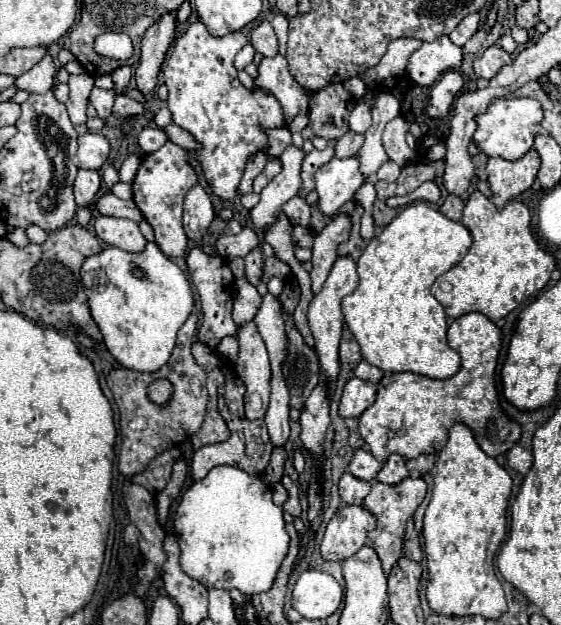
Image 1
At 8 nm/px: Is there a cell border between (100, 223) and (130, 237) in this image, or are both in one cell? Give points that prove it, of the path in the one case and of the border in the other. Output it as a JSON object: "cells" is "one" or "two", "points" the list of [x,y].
{"cells":"one","points":[[125,233]]}

